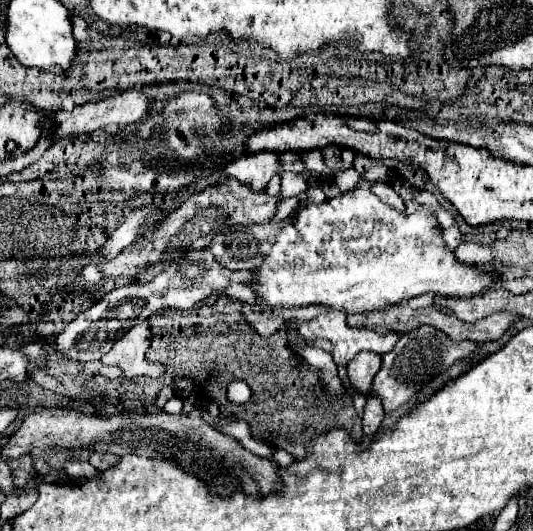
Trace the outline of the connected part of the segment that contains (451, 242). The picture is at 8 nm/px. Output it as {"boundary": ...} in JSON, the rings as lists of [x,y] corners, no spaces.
{"boundary":[[[454,223],[453,226],[448,228],[447,230],[444,230],[443,238],[448,248],[450,248],[450,250],[452,251],[455,251],[462,241],[462,235],[457,223]]]}

